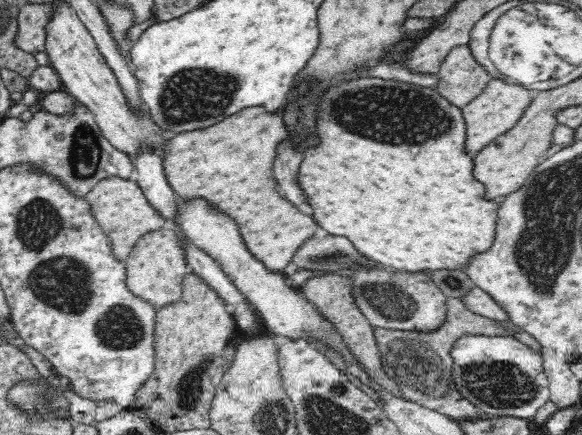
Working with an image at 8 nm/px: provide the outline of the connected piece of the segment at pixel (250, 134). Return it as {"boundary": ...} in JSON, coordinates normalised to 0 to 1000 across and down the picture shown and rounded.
{"boundary":[[[445,246],[424,251],[424,255],[411,255],[383,274],[383,283],[363,287],[345,301],[314,306],[314,310],[285,322],[278,333],[277,356],[282,400],[294,437],[301,439],[318,467],[349,457],[376,490],[393,494],[407,513],[419,566],[433,591],[448,602],[459,623],[469,625],[488,625],[503,600],[507,582],[534,545],[538,529],[545,522],[545,513],[534,499],[514,490],[497,467],[490,471],[490,462],[473,444],[473,421],[466,411],[466,384],[473,366],[473,333],[493,310],[486,297],[490,292],[483,287],[479,264],[459,264]]]}

